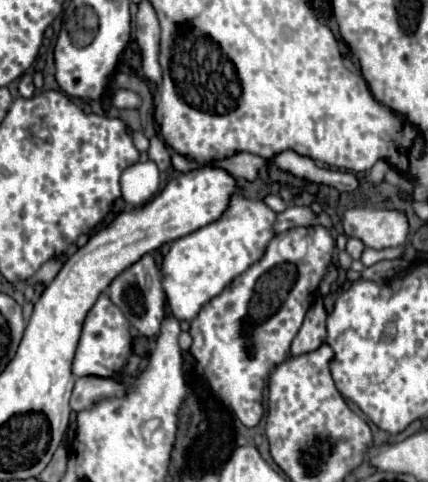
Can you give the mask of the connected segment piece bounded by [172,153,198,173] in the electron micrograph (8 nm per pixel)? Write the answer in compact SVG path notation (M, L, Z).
M172 153L172 165L174 165L174 169L178 169L178 171L182 171L182 173L192 171L192 169L196 169L196 167L198 167L196 163L188 161L186 157L182 157L182 155L178 155L178 153Z

